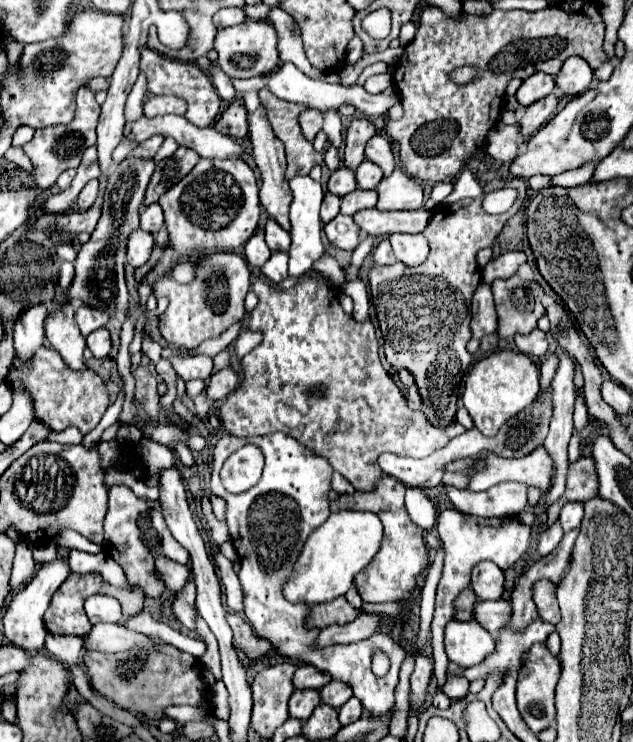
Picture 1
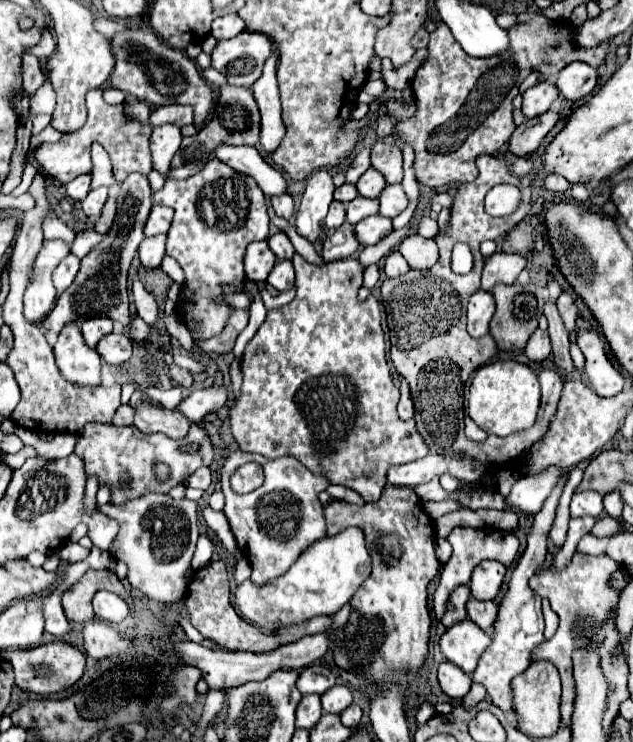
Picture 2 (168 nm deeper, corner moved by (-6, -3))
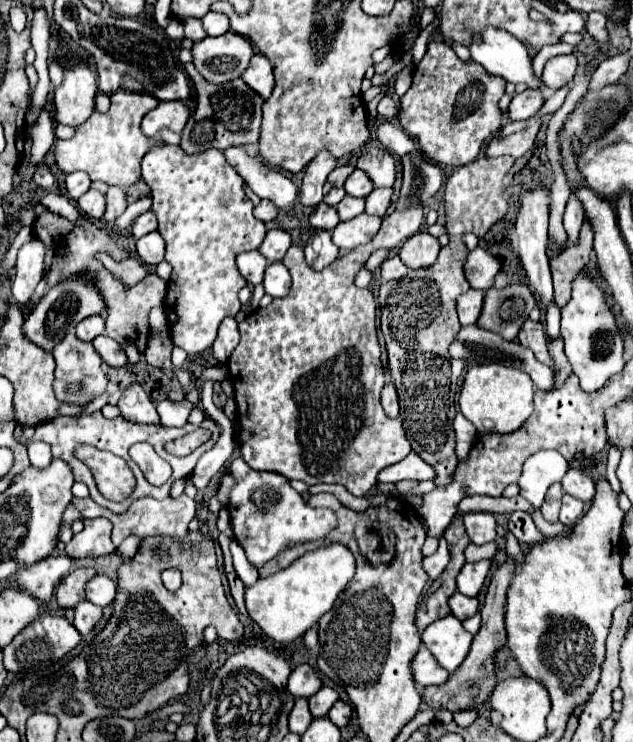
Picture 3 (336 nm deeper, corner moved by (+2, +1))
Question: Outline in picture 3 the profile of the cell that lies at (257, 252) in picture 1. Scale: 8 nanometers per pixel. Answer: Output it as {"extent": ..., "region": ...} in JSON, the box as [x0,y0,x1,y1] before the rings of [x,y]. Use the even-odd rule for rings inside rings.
{"extent":[236,251,268,285],"region":[[[248,251],[248,253],[240,253],[236,257],[238,269],[242,273],[242,277],[250,283],[250,285],[258,285],[264,279],[264,269],[268,265],[268,261],[258,253],[258,251]]]}

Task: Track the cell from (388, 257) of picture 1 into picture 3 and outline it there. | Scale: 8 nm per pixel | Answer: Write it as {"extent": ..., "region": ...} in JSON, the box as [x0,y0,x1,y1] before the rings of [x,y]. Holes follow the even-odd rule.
{"extent":[380,253,408,281],"region":[[[392,253],[392,257],[386,259],[380,269],[382,269],[382,279],[384,279],[384,281],[402,279],[402,277],[406,277],[406,273],[408,273],[408,267],[400,261],[398,253]]]}

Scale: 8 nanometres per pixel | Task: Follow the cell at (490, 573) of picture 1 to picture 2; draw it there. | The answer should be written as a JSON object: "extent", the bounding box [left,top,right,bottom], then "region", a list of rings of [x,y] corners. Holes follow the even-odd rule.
{"extent":[470,561,506,599],"region":[[[482,561],[472,575],[470,591],[474,599],[496,599],[500,593],[500,585],[504,581],[506,567],[498,561]]]}

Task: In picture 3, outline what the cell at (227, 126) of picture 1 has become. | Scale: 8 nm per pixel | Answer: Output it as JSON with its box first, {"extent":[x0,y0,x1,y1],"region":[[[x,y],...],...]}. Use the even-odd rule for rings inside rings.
{"extent":[182,63,262,153],"region":[[[184,63],[186,73],[190,75],[194,89],[196,89],[196,111],[188,119],[182,131],[182,147],[186,153],[200,153],[206,149],[228,149],[234,145],[256,145],[260,135],[260,121],[262,121],[262,97],[252,91],[242,79],[234,79],[222,85],[212,85],[202,79],[192,63]]]}

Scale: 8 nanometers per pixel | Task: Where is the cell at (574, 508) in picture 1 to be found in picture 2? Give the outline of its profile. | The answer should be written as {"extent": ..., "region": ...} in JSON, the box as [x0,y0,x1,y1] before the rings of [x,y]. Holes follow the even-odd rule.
{"extent":[570,491,602,517],"region":[[[582,491],[582,493],[574,493],[572,503],[570,503],[570,511],[572,517],[600,517],[602,515],[602,495],[598,495],[596,491]]]}

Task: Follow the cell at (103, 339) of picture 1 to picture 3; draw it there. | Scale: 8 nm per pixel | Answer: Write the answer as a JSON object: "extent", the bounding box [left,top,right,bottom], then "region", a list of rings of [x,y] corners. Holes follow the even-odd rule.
{"extent":[92,335,126,367],"region":[[[100,335],[98,339],[92,341],[94,349],[98,351],[98,355],[110,365],[110,367],[122,367],[126,365],[126,353],[122,351],[122,345],[118,345],[114,339],[106,337],[106,335]]]}

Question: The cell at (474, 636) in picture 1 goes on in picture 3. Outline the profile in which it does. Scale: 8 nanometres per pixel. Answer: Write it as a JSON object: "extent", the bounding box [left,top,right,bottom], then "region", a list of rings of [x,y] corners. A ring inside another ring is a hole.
{"extent":[422,615,472,673],"region":[[[448,615],[430,623],[422,631],[422,643],[440,667],[444,667],[448,673],[454,673],[470,651],[472,635],[454,615]]]}

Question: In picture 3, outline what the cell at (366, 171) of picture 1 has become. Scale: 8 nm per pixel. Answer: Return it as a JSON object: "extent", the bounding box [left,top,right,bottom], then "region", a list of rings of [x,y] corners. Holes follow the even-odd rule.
{"extent":[344,169,374,197],"region":[[[354,169],[354,171],[350,173],[350,177],[346,179],[346,183],[344,183],[344,189],[346,189],[346,193],[352,195],[352,197],[366,197],[366,195],[370,195],[370,191],[374,189],[374,185],[370,183],[370,177],[368,177],[364,171]]]}

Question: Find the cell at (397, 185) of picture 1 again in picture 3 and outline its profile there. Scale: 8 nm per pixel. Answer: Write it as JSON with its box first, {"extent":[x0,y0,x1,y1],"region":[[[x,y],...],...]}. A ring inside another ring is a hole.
{"extent":[366,189,392,217],"region":[[[374,189],[366,197],[366,213],[384,217],[384,213],[386,213],[386,209],[390,205],[390,197],[392,197],[392,189]]]}

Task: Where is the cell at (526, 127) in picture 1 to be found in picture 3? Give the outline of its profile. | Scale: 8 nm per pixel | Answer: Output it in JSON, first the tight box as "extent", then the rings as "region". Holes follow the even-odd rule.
{"extent":[486,117,540,159],"region":[[[532,117],[528,121],[508,121],[486,147],[486,157],[510,155],[514,159],[522,157],[536,141],[536,133],[540,129],[540,119]]]}

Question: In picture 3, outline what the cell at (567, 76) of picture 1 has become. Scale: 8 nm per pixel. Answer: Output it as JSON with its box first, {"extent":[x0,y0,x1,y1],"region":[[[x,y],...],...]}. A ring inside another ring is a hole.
{"extent":[542,55,578,89],"region":[[[560,55],[560,57],[552,57],[546,65],[544,65],[544,73],[542,73],[542,81],[550,87],[550,89],[560,89],[564,85],[570,85],[574,75],[576,75],[576,67],[578,61],[574,55]]]}

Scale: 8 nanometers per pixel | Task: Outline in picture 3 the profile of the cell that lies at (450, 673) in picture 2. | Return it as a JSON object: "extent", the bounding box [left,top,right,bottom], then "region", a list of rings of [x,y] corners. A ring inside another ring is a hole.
{"extent":[412,647,448,687],"region":[[[420,647],[420,651],[412,659],[412,675],[414,681],[422,687],[426,685],[442,685],[448,679],[448,671],[442,671],[438,663],[434,663],[434,657],[426,651],[426,647]]]}

